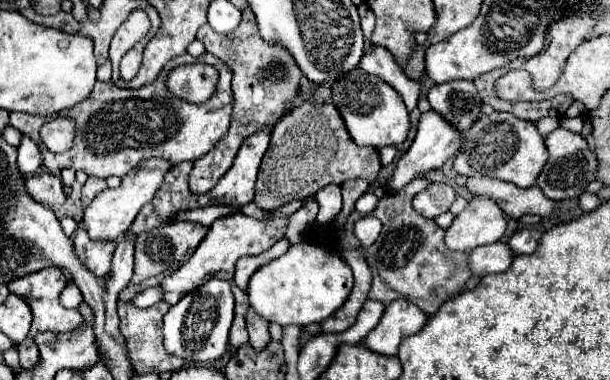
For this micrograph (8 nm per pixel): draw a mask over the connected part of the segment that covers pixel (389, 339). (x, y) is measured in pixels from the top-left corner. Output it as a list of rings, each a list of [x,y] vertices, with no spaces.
[[[398,297],[386,307],[376,329],[366,335],[364,345],[374,353],[392,357],[398,353],[400,341],[410,333],[418,333],[424,323],[426,315],[414,303],[406,301],[406,297]]]

